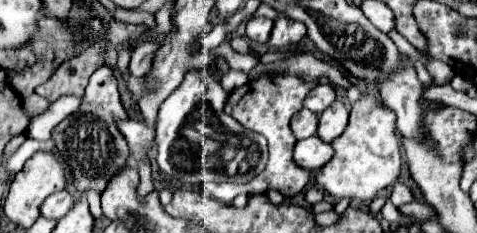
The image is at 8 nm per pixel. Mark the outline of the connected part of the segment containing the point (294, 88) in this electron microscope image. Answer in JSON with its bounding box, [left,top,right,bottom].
[202,72,318,204]

